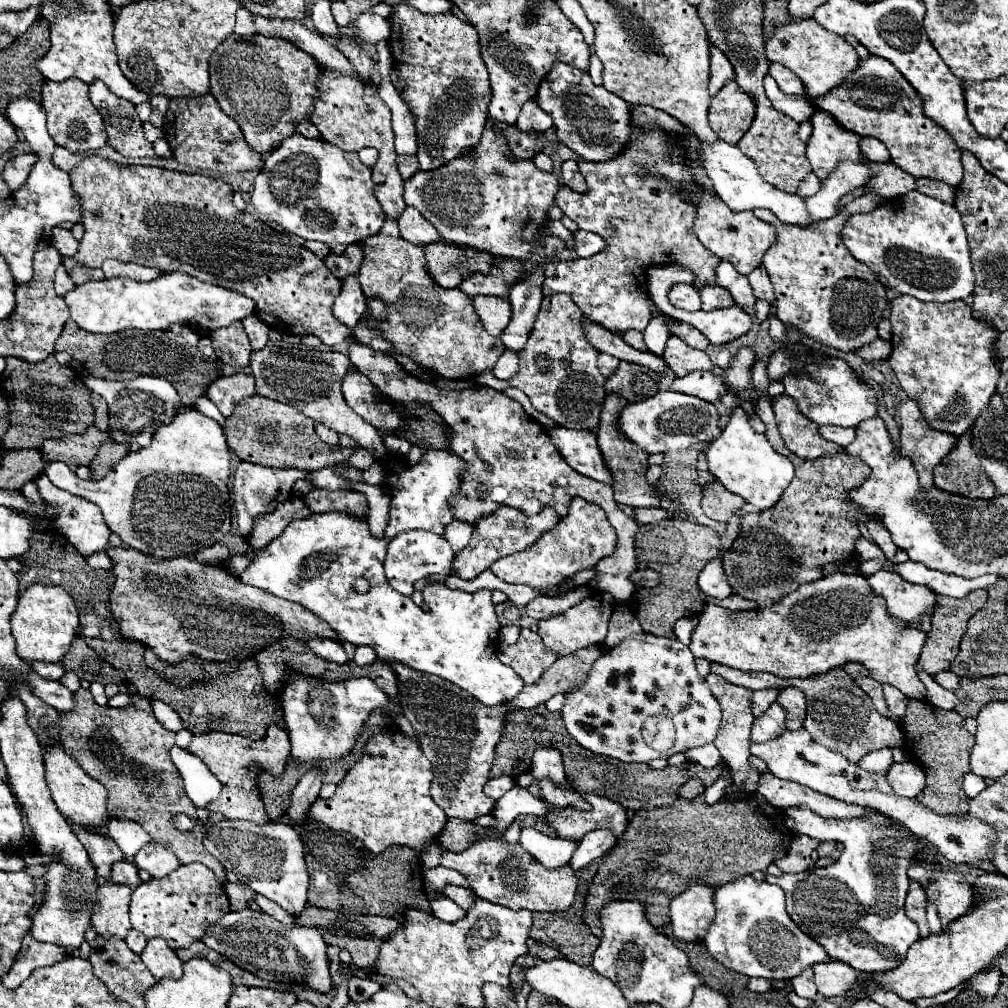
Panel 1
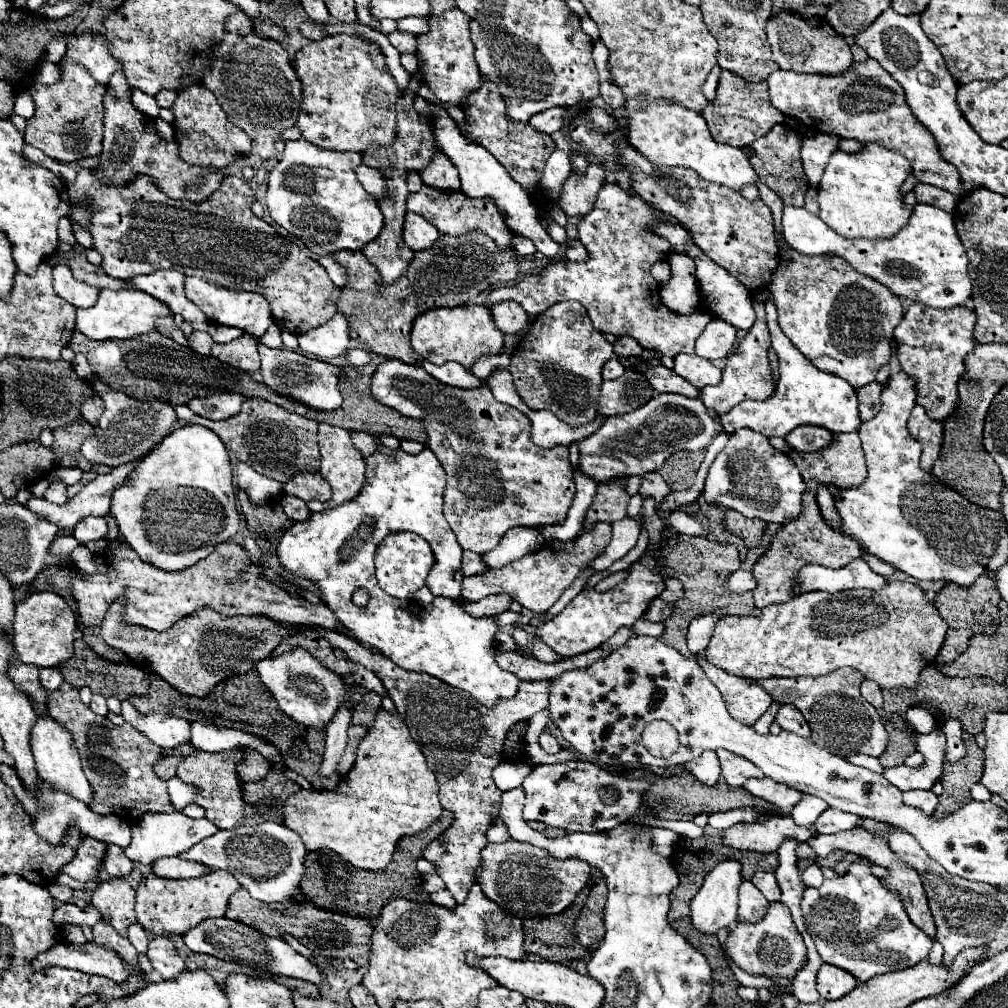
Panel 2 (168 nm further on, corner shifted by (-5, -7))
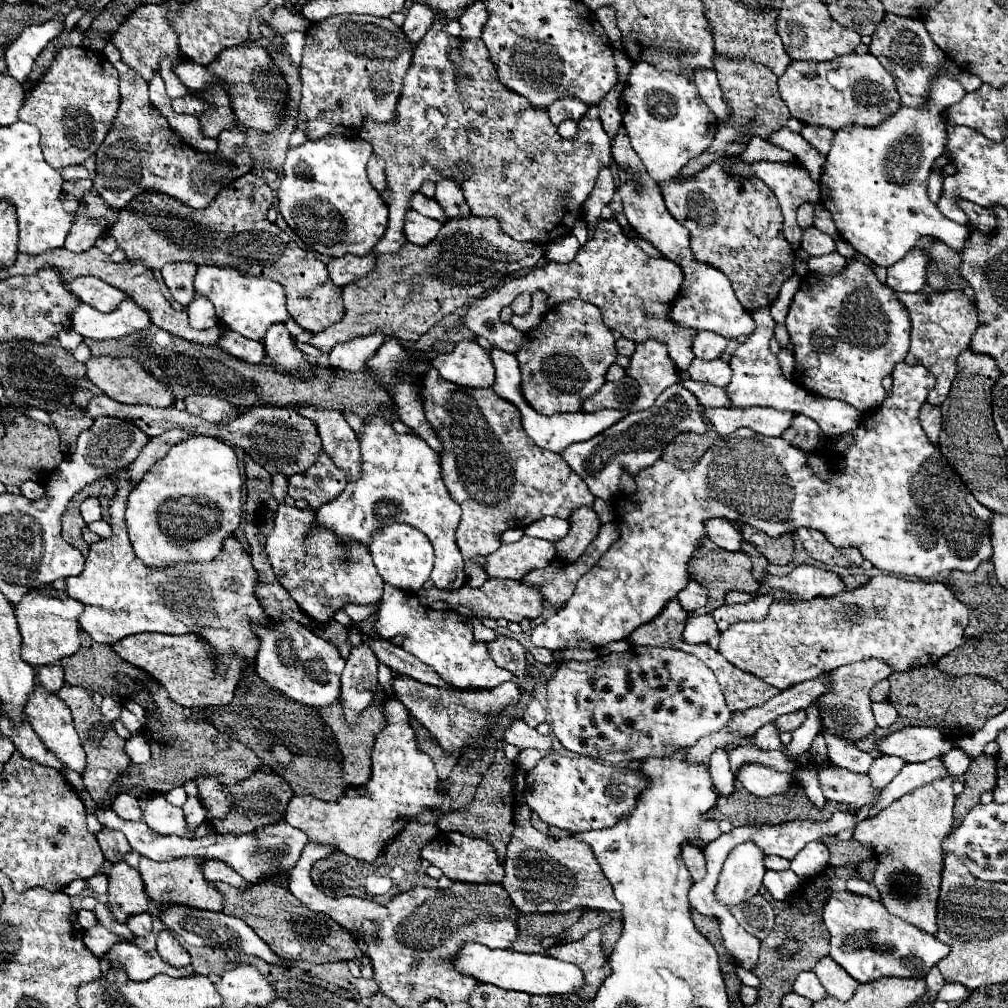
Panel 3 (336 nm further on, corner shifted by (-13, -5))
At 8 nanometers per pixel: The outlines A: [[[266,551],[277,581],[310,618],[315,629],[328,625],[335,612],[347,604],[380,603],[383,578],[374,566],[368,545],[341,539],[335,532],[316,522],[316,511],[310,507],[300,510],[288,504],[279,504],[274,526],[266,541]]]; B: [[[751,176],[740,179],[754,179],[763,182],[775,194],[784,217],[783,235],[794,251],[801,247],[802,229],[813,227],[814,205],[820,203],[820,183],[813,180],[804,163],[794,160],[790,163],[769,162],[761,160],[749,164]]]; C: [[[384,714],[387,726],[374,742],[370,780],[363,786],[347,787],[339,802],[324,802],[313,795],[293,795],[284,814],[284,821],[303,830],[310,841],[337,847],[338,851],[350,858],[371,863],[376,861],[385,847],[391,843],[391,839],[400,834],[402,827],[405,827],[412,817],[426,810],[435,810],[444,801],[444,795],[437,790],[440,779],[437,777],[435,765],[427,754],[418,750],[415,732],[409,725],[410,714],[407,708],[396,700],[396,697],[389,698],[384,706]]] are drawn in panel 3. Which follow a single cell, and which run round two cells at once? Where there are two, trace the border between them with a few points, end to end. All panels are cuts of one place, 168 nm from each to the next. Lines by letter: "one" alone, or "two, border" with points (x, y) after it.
A: one
B: two, border (813, 205), (805, 202), (795, 212), (795, 220), (802, 228)
C: one

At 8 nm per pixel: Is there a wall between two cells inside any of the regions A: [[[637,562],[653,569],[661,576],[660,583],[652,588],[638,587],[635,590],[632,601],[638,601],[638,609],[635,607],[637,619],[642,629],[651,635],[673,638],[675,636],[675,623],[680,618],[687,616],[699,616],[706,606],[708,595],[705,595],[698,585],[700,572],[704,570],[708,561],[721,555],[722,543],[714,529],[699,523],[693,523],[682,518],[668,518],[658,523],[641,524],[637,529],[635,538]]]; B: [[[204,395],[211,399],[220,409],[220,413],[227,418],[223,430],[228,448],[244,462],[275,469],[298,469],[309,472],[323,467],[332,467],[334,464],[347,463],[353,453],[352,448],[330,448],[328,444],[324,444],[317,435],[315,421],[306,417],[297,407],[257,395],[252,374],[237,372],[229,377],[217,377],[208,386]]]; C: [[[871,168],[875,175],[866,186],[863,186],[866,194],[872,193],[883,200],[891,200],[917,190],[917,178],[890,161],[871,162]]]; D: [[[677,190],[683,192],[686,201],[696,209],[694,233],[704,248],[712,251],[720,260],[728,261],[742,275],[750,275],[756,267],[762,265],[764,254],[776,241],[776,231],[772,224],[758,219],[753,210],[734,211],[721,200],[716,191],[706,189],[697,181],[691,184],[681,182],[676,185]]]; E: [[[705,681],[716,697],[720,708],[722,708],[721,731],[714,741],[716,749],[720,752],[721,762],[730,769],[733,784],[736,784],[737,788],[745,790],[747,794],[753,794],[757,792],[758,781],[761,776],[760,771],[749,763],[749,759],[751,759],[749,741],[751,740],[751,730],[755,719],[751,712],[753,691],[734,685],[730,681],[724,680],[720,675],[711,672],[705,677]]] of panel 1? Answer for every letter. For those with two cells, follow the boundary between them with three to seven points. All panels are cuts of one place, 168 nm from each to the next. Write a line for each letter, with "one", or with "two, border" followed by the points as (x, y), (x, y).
A: one
B: two, border (255, 394), (242, 399), (227, 418)
C: one
D: one
E: one

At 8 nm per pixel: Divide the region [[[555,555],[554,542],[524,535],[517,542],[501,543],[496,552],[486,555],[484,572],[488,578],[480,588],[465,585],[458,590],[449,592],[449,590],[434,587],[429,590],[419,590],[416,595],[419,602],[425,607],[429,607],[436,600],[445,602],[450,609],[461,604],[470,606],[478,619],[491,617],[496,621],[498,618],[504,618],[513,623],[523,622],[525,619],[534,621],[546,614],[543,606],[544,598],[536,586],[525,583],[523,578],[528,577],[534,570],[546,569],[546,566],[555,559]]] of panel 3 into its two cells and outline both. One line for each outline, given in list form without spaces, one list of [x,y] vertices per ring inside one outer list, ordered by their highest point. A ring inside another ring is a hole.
[[[524,535],[517,542],[501,543],[493,554],[486,555],[488,578],[521,580],[534,570],[546,569],[555,559],[555,543]]]
[[[487,578],[480,588],[471,588],[467,585],[458,590],[440,590],[437,588],[430,588],[429,590],[419,590],[416,592],[419,602],[425,607],[429,607],[434,601],[443,601],[450,609],[458,605],[470,606],[475,617],[478,619],[484,617],[491,617],[494,620],[504,618],[509,622],[523,622],[523,620],[537,620],[539,617],[545,616],[543,606],[544,598],[542,593],[538,591],[536,586],[525,583],[521,580],[501,579],[501,578]]]

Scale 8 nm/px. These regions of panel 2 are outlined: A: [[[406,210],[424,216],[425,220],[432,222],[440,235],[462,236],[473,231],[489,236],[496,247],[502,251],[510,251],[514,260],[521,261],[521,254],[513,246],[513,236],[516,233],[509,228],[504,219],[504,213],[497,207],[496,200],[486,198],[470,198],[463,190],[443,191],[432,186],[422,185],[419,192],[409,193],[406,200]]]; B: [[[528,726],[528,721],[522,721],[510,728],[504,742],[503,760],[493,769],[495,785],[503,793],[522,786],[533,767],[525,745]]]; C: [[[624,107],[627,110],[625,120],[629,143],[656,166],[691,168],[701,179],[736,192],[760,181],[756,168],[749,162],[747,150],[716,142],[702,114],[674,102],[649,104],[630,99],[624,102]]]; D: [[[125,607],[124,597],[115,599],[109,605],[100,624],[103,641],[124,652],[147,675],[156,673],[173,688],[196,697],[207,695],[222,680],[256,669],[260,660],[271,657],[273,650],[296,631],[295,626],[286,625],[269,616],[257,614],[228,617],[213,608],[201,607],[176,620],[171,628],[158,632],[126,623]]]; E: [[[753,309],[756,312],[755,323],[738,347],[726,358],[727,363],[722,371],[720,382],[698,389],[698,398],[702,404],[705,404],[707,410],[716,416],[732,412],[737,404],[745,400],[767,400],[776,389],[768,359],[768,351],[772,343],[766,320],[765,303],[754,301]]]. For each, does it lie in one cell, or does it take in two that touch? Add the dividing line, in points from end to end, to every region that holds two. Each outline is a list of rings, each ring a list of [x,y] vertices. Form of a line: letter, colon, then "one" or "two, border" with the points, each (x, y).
A: one
B: two, border (503, 760), (517, 761), (530, 763)
C: one
D: one
E: one

